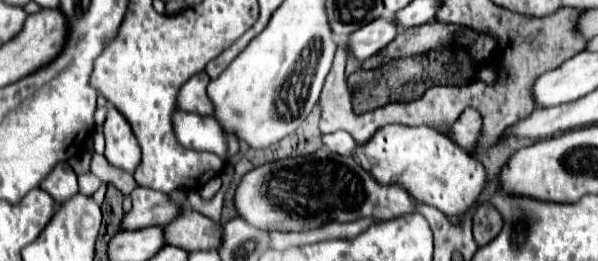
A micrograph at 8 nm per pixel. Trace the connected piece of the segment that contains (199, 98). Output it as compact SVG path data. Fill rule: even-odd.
M205 71L193 75L181 89L179 89L179 99L177 107L187 113L197 113L197 115L213 115L213 105L207 97L207 83L209 75Z

